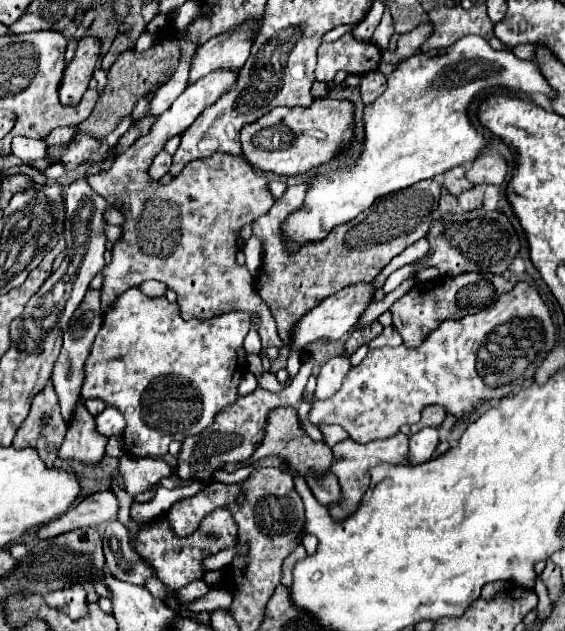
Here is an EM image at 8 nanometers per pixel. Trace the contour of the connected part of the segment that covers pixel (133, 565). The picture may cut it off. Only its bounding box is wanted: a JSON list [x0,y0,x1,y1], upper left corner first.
[103,521,153,585]

